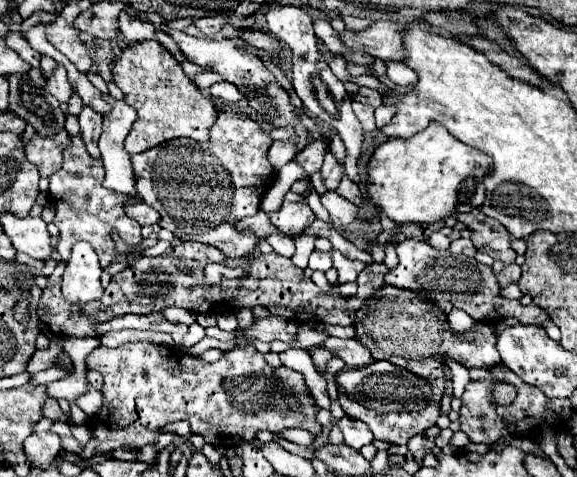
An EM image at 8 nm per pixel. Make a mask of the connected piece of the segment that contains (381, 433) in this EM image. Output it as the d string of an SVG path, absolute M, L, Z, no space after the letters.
M339 388L339 404L349 418L365 422L371 428L375 440L387 440L395 444L407 444L411 436L427 430L429 426L435 426L439 418L439 404L435 402L427 404L425 410L421 410L421 416L413 416L411 412L379 414L375 410L361 406L355 400L349 400L343 388Z

